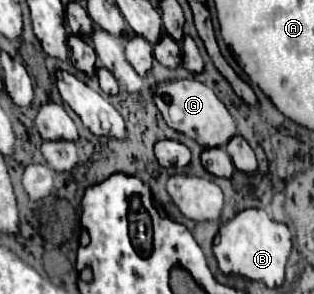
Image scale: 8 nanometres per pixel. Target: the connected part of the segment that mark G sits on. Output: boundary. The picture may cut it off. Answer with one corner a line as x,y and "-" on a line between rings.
182,79
182,81
172,81
172,83
160,83
156,105
172,129
180,131
182,135
186,135
188,139
196,141
198,145
206,149
224,147
234,135
238,135
236,121
226,109
226,105
216,97
216,93
210,87
202,85
200,81

